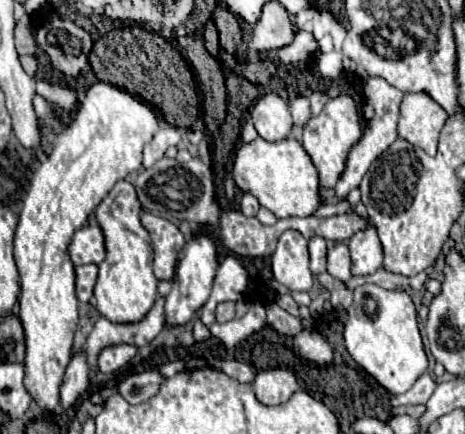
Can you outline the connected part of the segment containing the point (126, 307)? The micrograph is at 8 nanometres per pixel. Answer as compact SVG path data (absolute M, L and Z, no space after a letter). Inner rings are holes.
M127 180L117 182L95 210L95 220L105 238L107 256L99 264L93 298L97 310L111 322L139 322L157 300L157 278L153 274L151 238L149 232L141 226L139 214L141 204L137 202L135 188Z

